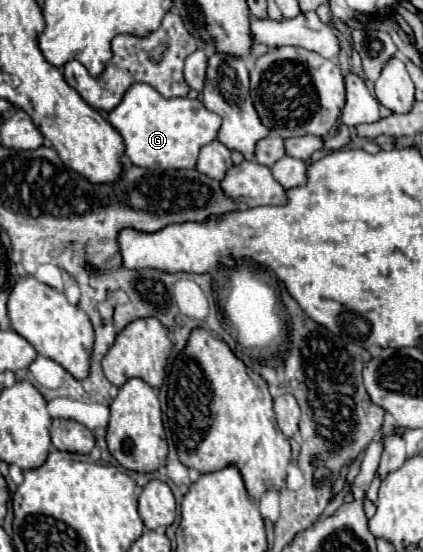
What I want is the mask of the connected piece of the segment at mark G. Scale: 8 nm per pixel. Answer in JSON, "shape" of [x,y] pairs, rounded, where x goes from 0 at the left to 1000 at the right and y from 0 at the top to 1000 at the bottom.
{"shape":[[[317,152],[288,185],[255,207],[255,221],[288,243],[298,286],[317,301],[355,308],[454,308],[478,264],[515,250],[520,210],[496,203],[473,181],[388,178],[350,152]]]}

